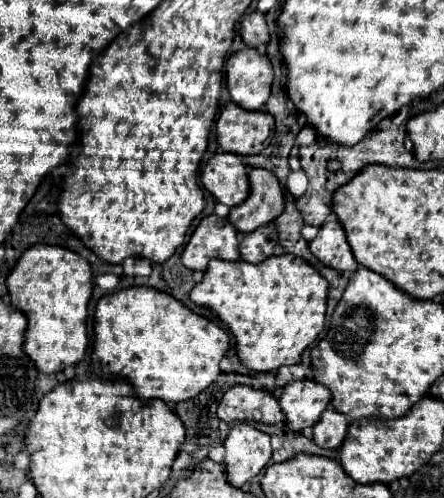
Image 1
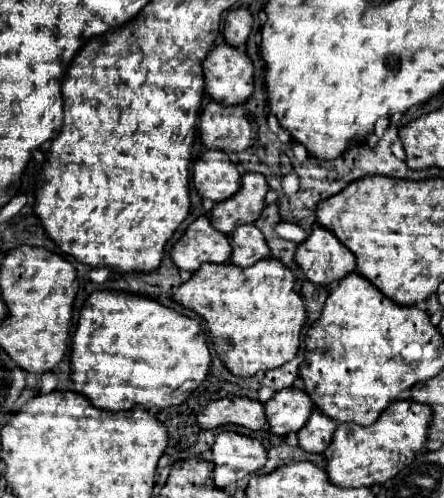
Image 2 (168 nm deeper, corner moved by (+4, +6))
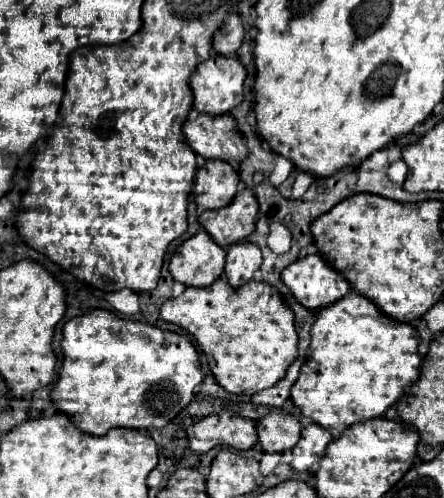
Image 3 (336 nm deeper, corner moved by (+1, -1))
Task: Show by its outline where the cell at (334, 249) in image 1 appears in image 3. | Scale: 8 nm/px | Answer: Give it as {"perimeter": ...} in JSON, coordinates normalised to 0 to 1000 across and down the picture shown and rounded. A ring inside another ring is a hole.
{"perimeter":[[[721,506],[653,530],[635,546],[635,562],[667,602],[698,622],[730,618],[788,586],[788,570],[748,538],[748,530],[739,530]]]}

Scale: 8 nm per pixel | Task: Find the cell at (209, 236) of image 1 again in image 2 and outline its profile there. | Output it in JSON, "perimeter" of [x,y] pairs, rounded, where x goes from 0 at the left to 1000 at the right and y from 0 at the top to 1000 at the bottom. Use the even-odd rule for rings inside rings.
{"perimeter":[[[457,432],[439,440],[417,472],[385,500],[385,520],[403,540],[439,548],[453,528],[511,528],[520,516],[516,480],[502,468],[489,468],[471,440]]]}

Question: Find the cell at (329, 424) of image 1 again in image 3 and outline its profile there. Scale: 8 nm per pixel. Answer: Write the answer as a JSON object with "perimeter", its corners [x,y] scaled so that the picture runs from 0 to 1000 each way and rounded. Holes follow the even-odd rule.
{"perimeter":[[[698,851],[680,859],[680,880],[676,888],[658,900],[658,940],[671,948],[712,948],[725,916],[730,916],[730,900],[739,900],[739,892],[748,888],[748,876],[739,863],[721,859],[716,851]]]}

